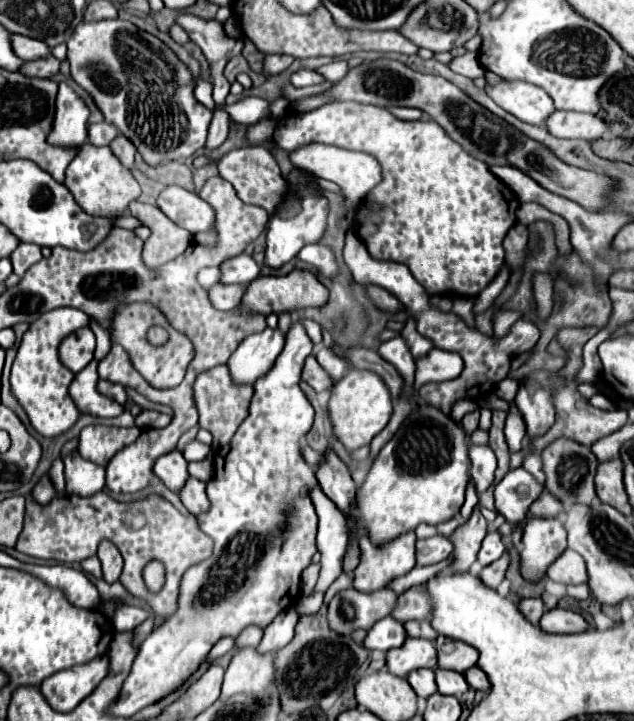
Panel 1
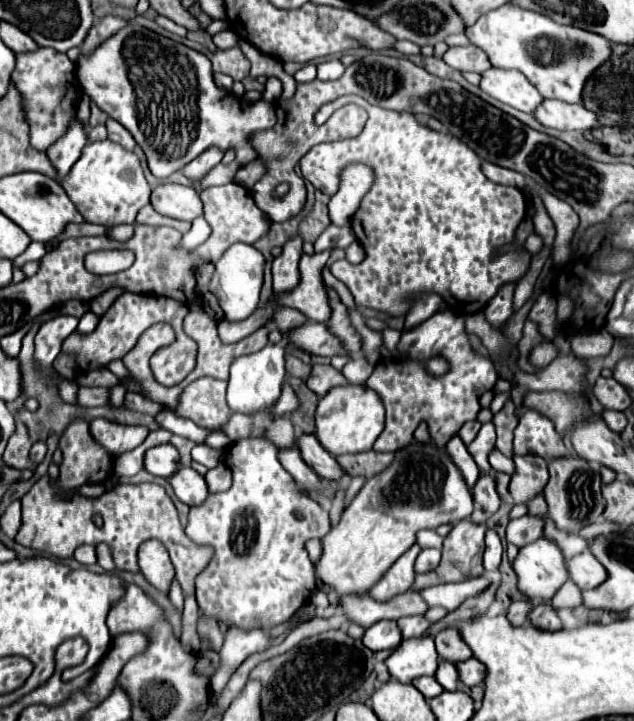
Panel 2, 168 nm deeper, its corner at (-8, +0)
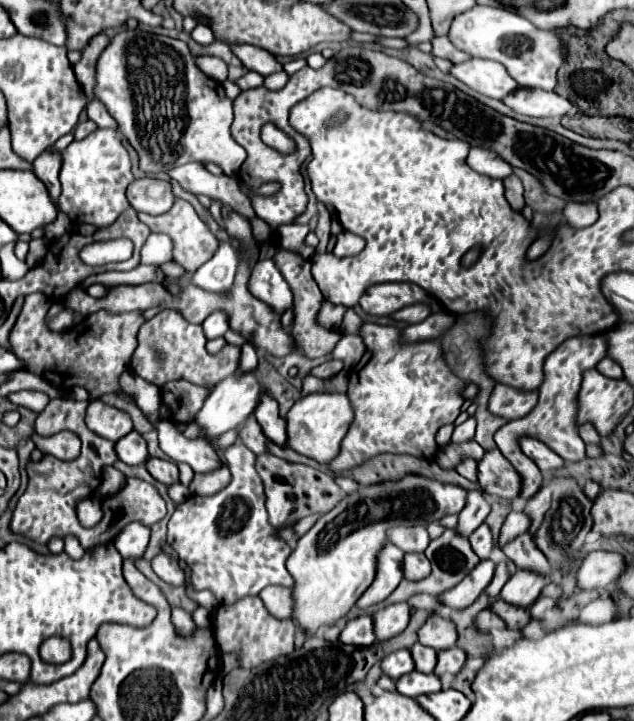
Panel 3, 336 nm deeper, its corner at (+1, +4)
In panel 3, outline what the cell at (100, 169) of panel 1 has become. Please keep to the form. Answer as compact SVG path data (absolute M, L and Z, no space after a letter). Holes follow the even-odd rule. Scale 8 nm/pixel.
M95 129L93 135L73 141L63 151L59 209L77 225L91 223L97 227L109 227L129 207L125 191L133 181L131 159L121 145L119 133L113 129Z

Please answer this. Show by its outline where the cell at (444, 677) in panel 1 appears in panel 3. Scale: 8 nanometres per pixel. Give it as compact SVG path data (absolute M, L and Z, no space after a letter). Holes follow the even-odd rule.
M415 643L411 647L413 651L413 661L415 661L415 669L421 673L433 673L435 665L437 665L437 653L421 643Z

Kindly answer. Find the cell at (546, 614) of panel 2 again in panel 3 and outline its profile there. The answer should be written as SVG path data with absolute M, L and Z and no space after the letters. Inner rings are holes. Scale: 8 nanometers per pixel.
M503 599L499 601L493 601L491 603L491 609L497 611L497 615L501 615L507 623L507 629L515 629L515 631L521 631L529 621L531 621L531 613L523 607L515 607L515 605L509 605L505 603Z

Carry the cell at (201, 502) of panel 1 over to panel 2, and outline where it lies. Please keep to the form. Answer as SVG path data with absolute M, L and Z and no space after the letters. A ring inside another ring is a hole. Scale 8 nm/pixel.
M180 467L170 477L170 485L176 497L186 505L200 505L208 497L208 487L204 477L196 473L192 467Z

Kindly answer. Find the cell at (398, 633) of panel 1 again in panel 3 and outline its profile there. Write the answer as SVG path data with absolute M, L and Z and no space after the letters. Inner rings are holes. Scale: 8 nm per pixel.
M361 615L361 617L349 621L345 625L345 629L341 631L339 639L341 639L341 643L349 643L349 645L357 645L357 647L369 647L369 645L377 643L373 619L369 615Z

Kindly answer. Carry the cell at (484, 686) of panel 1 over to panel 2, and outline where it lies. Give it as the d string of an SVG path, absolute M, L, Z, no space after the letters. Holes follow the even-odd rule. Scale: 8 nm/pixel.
M470 657L470 659L462 661L462 663L456 663L456 667L458 667L458 679L466 687L476 687L476 685L480 685L484 681L486 667L478 659Z

